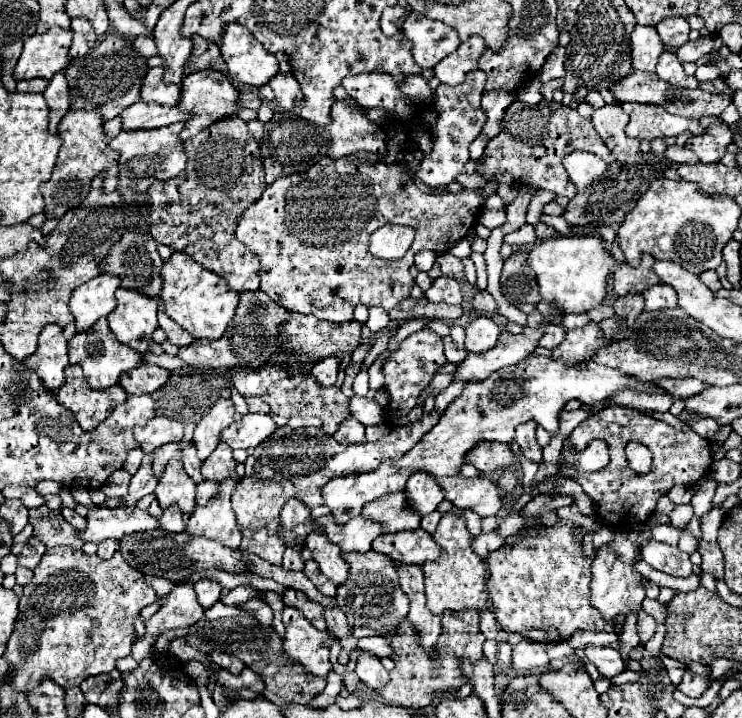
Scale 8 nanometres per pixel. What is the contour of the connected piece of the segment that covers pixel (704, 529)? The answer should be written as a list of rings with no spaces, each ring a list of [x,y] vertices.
[[[713,508],[705,516],[699,518],[701,522],[701,546],[717,546],[717,532],[723,522],[723,508]]]

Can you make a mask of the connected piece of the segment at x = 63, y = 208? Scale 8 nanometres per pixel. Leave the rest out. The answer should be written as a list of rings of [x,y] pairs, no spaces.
[[[67,112],[67,116],[59,124],[59,136],[63,138],[63,146],[59,150],[57,164],[53,168],[53,176],[49,182],[41,186],[41,194],[45,198],[45,214],[51,214],[51,218],[61,218],[71,206],[81,204],[87,198],[91,190],[93,178],[105,170],[105,190],[113,190],[117,186],[119,178],[119,152],[109,148],[109,138],[103,130],[103,120],[97,112]]]

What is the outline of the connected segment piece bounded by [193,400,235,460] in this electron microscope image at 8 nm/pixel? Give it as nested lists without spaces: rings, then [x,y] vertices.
[[[217,400],[209,414],[197,424],[193,442],[201,460],[205,460],[215,450],[215,446],[219,444],[219,432],[233,422],[233,414],[235,406],[231,400]]]

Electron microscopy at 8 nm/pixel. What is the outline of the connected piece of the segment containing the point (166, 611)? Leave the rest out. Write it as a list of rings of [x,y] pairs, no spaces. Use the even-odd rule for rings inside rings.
[[[177,584],[171,592],[171,596],[165,598],[159,612],[155,612],[147,624],[145,634],[135,634],[131,648],[131,656],[141,662],[143,656],[147,656],[149,649],[155,644],[155,640],[173,628],[185,628],[193,626],[203,618],[203,606],[197,602],[195,590],[191,584]]]

